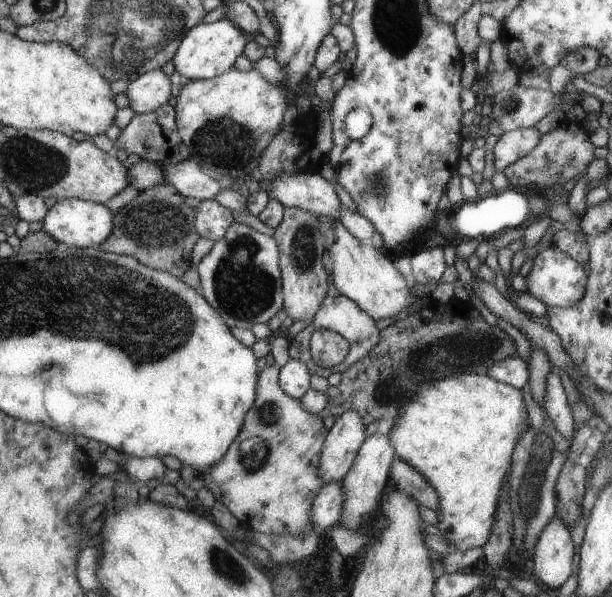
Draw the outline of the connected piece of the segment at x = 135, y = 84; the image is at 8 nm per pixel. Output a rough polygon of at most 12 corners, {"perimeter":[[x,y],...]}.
{"perimeter":[[163,69],[129,82],[133,112],[144,114],[168,103],[172,82]]}

